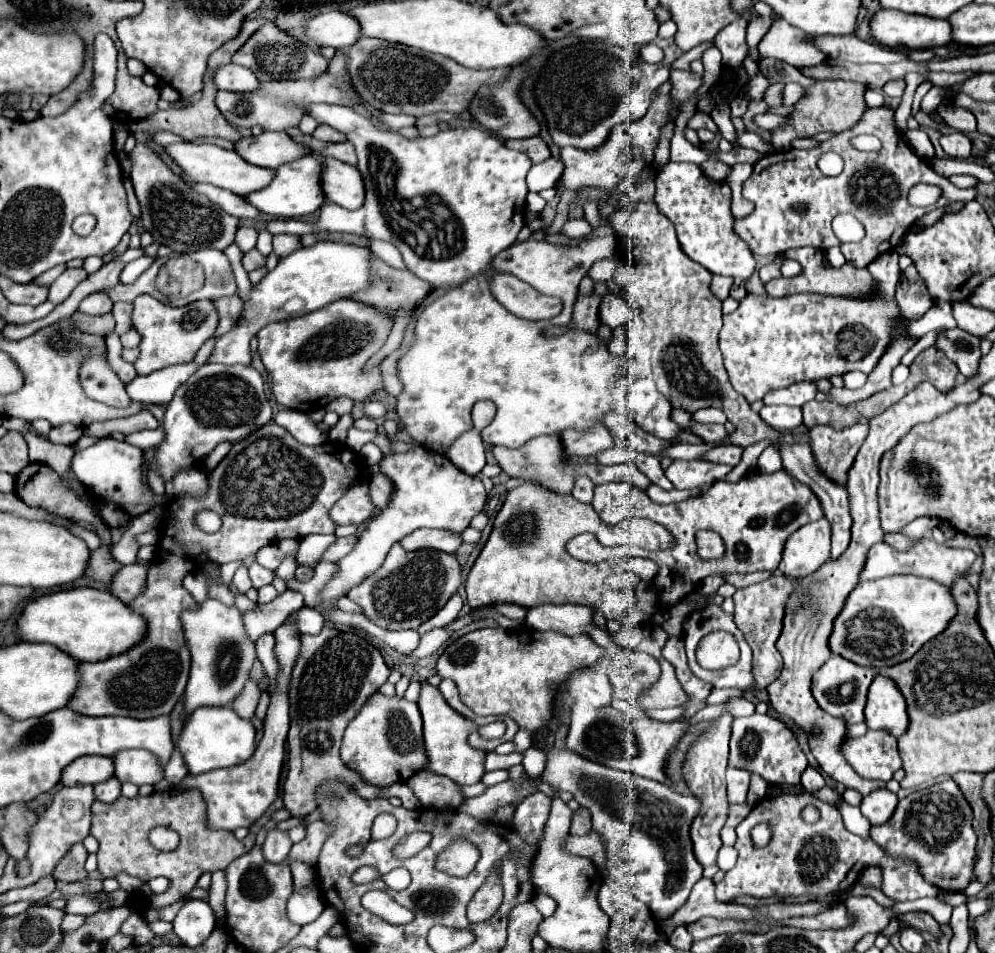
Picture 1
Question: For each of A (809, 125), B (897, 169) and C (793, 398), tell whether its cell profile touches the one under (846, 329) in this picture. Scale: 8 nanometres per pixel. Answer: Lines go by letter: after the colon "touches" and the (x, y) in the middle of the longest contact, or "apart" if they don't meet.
A: apart
B: touches (881, 254)
C: touches (787, 386)

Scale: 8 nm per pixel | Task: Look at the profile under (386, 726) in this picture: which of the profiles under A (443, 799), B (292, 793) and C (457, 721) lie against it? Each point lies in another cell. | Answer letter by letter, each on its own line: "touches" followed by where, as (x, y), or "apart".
A: touches (413, 774)
B: touches (341, 744)
C: touches (423, 735)

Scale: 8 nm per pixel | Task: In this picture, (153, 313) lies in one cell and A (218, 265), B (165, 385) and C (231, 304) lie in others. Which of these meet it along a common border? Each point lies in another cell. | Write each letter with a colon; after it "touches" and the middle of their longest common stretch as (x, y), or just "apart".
A: touches (202, 299)
B: touches (165, 368)
C: touches (218, 317)

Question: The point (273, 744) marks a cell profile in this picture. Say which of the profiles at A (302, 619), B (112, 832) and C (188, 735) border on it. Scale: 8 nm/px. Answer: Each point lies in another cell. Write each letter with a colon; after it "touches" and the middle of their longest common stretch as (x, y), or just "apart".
A: touches (295, 629)
B: touches (206, 809)
C: touches (225, 767)

